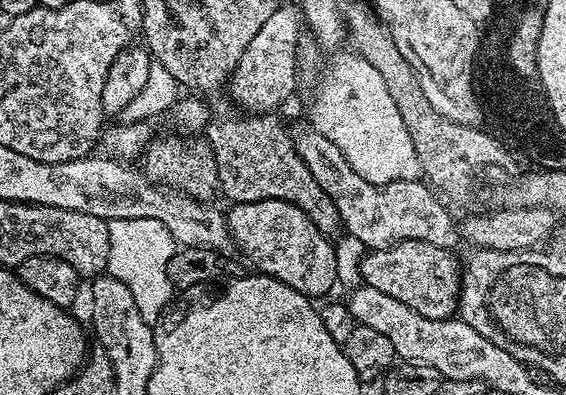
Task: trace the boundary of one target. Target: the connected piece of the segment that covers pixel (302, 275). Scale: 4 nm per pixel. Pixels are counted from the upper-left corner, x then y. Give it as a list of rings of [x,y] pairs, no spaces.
[[[262,199],[254,203],[238,201],[231,208],[226,216],[232,244],[238,253],[240,249],[241,255],[252,264],[255,272],[278,279],[286,283],[286,287],[294,287],[294,291],[309,299],[329,296],[327,293],[332,285],[337,284],[336,246],[327,234],[310,223],[301,209],[278,199]]]

